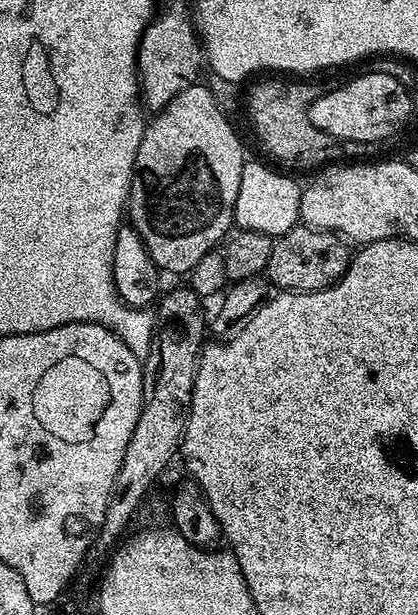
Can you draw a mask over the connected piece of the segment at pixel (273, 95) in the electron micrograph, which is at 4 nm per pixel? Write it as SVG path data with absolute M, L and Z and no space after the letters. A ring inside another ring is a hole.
M260 79L248 93L248 117L260 145L280 161L292 161L307 153L316 153L330 145L330 139L314 123L310 123L308 109L320 98L322 86L316 79Z

